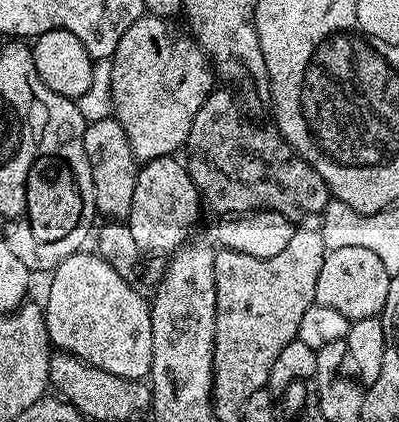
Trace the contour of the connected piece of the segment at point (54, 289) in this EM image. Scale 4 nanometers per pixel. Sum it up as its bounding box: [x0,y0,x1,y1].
[43,252,151,379]

